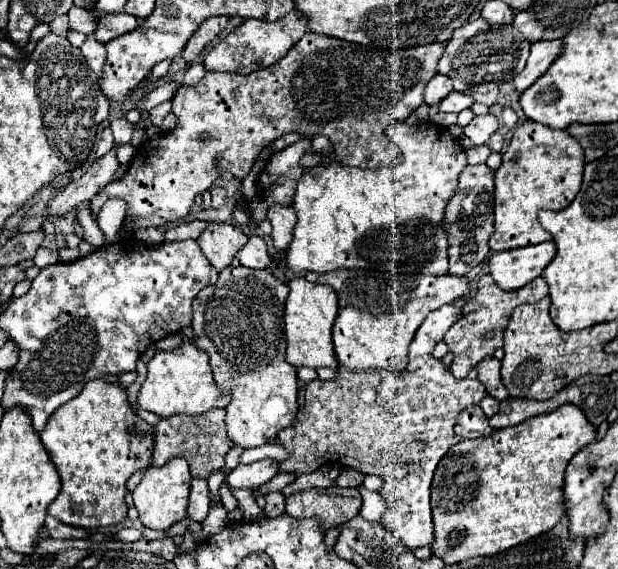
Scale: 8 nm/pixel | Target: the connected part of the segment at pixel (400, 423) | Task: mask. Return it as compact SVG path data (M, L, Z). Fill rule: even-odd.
M447 304L441 306L423 320L415 338L409 346L409 364L403 372L389 372L389 370L349 370L345 366L337 366L337 376L333 380L313 380L305 388L305 404L299 408L297 424L279 432L281 446L289 452L285 460L279 462L279 472L289 472L293 476L311 474L323 464L339 464L345 468L359 470L363 474L377 474L383 480L393 480L393 508L389 508L389 516L385 518L385 526L391 534L399 536L401 542L409 548L423 548L433 544L433 522L431 522L431 506L429 506L429 488L433 472L443 458L443 454L461 438L454 434L453 424L457 414L463 408L479 404L485 396L485 388L479 380L455 378L451 370L431 356L433 346L443 340L445 332L453 322L457 322L461 310Z

